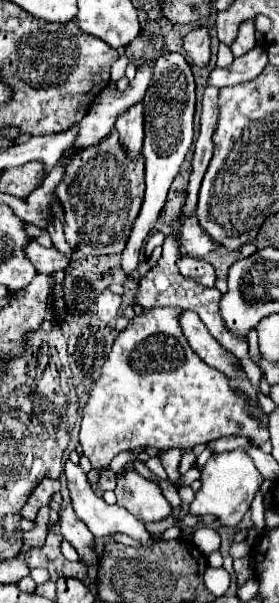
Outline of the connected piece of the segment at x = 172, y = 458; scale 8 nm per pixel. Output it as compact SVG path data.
M163 450L163 452L159 454L159 460L161 460L161 464L163 464L163 468L165 468L165 472L167 472L167 476L169 476L169 480L171 480L173 484L177 484L177 480L179 480L177 466L179 466L181 454L183 454L181 450Z

